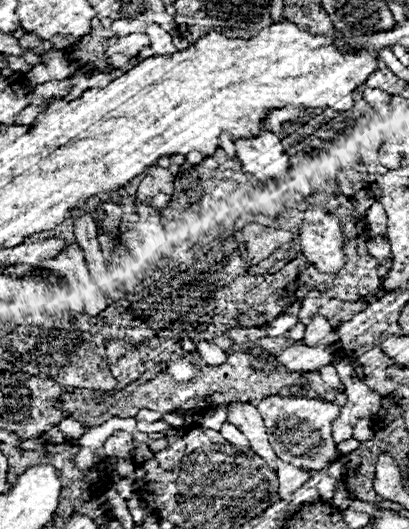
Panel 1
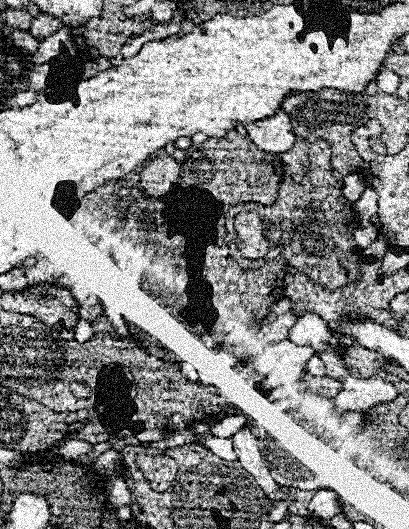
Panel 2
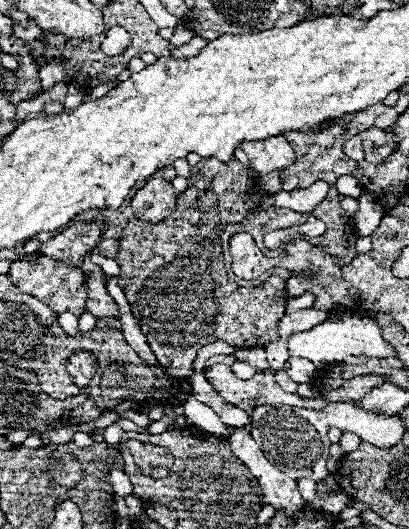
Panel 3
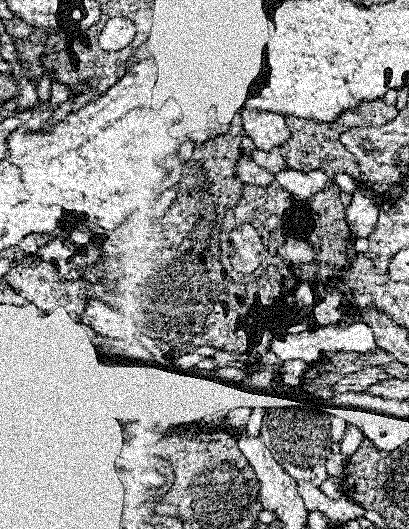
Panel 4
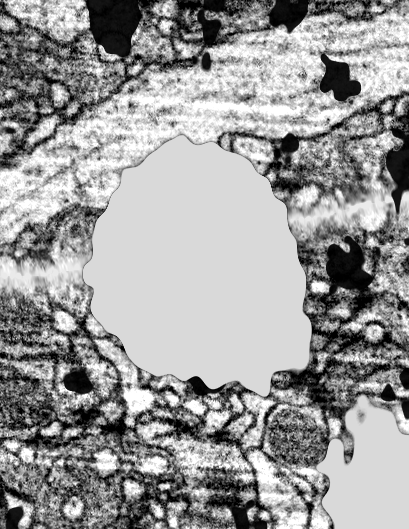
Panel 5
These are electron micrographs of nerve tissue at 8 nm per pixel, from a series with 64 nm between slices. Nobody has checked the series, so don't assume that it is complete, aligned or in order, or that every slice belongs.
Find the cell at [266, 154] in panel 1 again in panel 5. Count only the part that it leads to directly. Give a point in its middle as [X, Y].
[255, 156]

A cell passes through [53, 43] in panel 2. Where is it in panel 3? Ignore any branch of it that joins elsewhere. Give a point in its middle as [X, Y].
[53, 73]

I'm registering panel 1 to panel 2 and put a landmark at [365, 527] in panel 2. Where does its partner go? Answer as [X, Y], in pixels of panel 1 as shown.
[372, 507]

